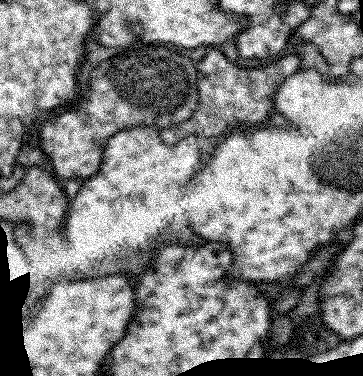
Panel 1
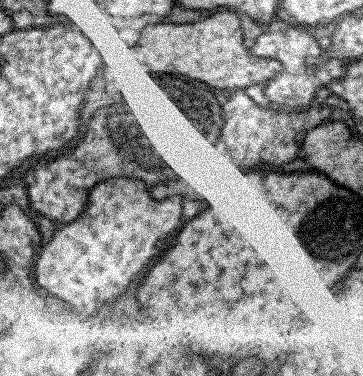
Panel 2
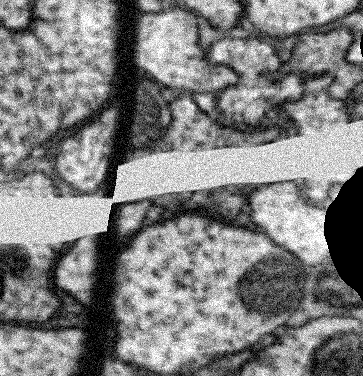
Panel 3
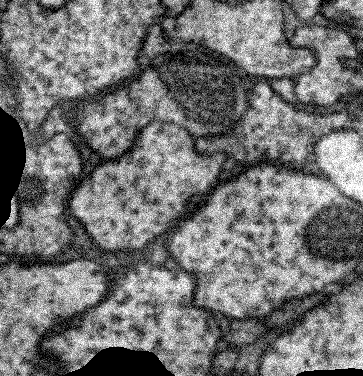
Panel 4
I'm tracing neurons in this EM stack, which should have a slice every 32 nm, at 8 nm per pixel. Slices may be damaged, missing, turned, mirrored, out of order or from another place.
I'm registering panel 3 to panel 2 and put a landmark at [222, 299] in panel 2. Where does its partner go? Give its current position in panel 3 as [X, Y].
[176, 314]

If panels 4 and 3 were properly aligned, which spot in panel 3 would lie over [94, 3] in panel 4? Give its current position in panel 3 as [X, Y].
[67, 26]

